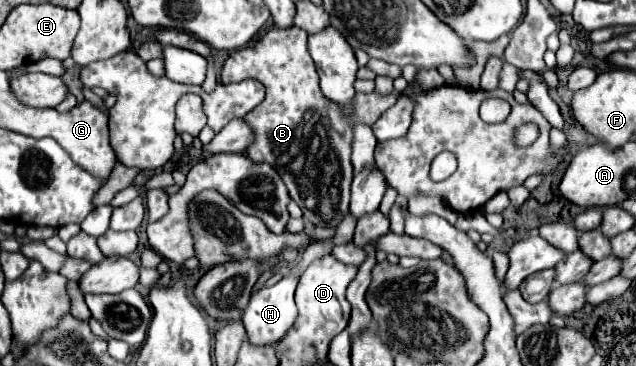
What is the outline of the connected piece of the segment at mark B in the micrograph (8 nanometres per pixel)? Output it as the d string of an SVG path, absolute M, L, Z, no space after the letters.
M273 26L255 44L231 52L221 70L221 84L245 78L255 78L267 88L265 100L243 118L253 130L253 144L245 154L253 162L267 162L279 172L289 196L303 210L305 220L317 226L335 228L349 212L353 126L359 122L371 126L383 110L395 104L399 92L393 92L391 96L357 92L351 102L351 116L343 114L341 106L319 90L319 76L307 52L307 32L297 26Z

